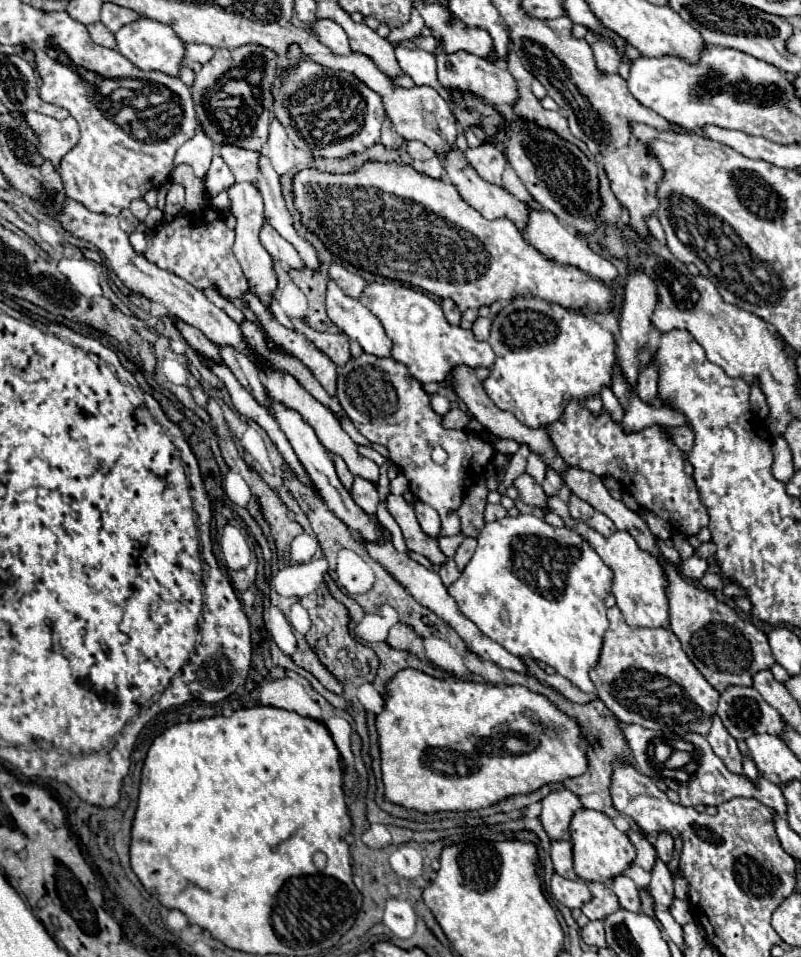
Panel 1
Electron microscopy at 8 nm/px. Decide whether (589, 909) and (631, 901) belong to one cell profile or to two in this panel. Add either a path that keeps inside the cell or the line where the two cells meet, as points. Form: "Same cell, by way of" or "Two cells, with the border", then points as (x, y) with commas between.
Two cells, with the border (608, 885), (613, 890), (613, 893), (615, 893), (615, 895), (617, 896), (620, 908)

